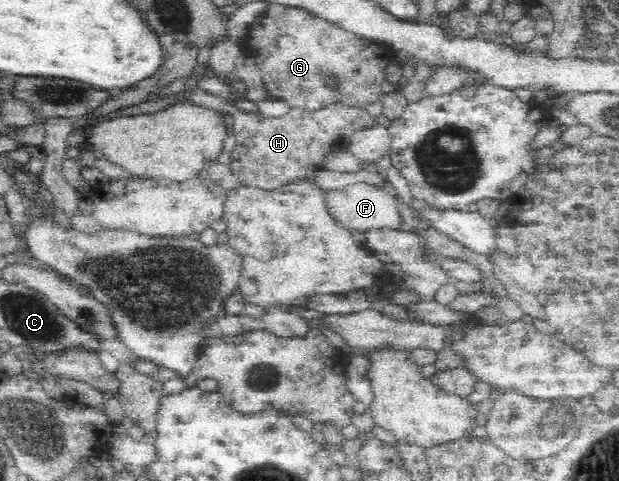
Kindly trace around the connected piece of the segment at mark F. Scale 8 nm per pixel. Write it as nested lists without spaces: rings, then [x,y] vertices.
[[[367,182],[349,184],[341,189],[324,189],[325,207],[344,229],[368,232],[384,227],[400,229],[403,224],[396,199],[385,188]]]

